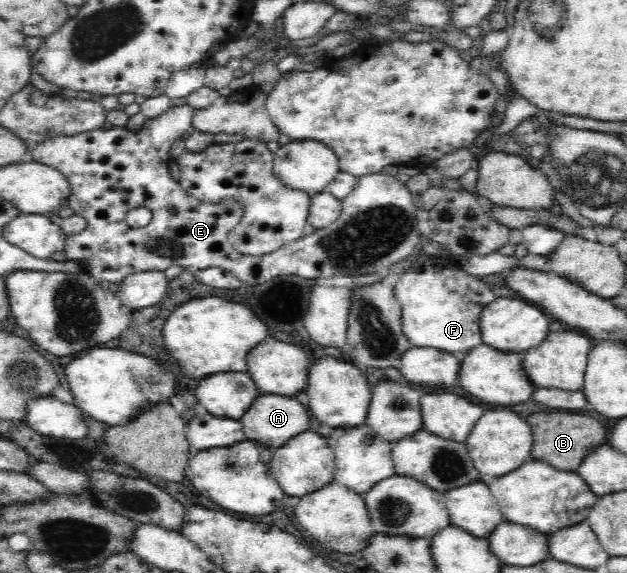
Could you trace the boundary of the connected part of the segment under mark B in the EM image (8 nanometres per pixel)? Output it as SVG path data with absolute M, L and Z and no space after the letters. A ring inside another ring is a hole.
M534 413L528 419L528 425L532 427L534 445L532 445L532 457L540 461L548 461L556 469L572 469L576 471L586 453L590 453L596 445L604 443L606 431L602 423L598 423L592 417L586 415L568 415L568 413Z

